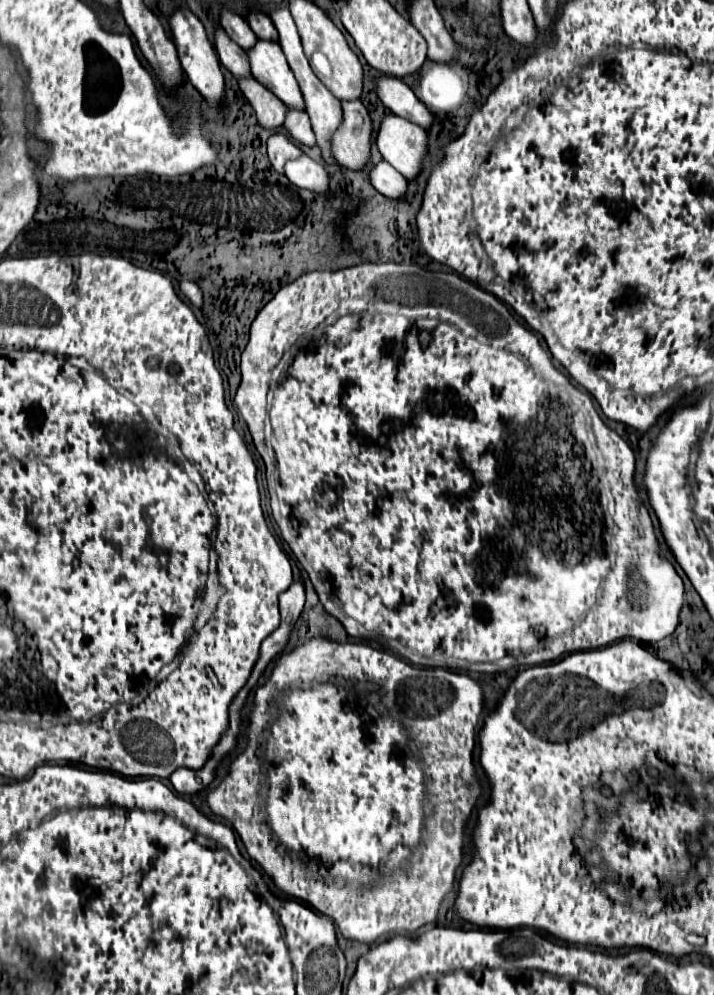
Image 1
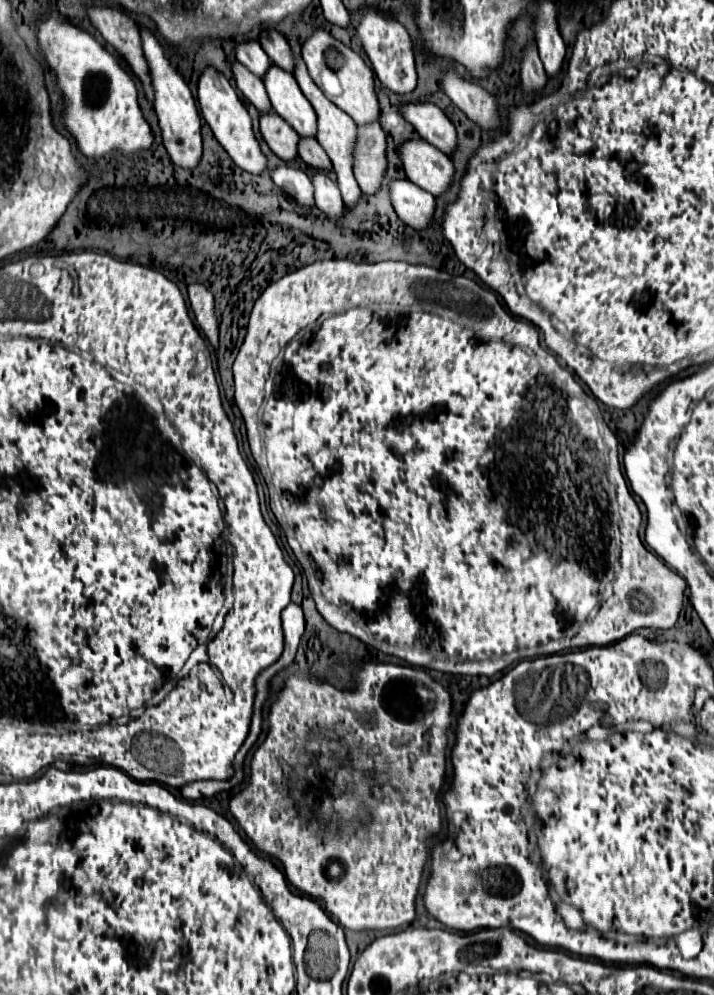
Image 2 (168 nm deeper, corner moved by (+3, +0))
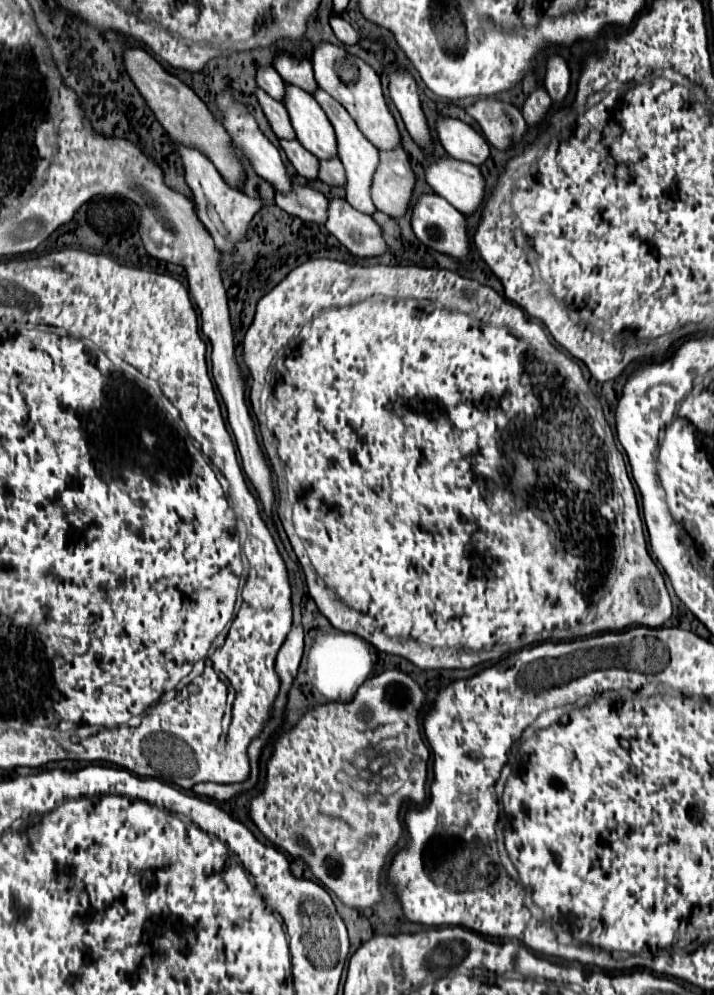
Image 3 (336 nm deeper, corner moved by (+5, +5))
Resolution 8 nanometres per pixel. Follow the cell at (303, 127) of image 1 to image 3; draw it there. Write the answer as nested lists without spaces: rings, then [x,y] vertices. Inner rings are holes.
[[[330,157],[330,159],[322,159],[320,161],[318,179],[324,181],[324,183],[328,183],[328,185],[344,185],[346,183],[344,167],[338,161],[338,157]]]

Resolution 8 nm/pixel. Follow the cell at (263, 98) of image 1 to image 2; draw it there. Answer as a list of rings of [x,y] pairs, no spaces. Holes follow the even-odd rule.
[[[262,114],[260,116],[260,132],[262,138],[268,142],[270,150],[282,158],[284,162],[292,162],[298,158],[298,140],[300,136],[294,132],[292,126],[288,126],[280,116]]]

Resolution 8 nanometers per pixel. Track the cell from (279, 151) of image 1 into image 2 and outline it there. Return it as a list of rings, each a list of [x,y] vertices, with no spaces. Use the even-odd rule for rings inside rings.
[[[280,166],[270,170],[270,176],[278,188],[282,188],[300,206],[314,206],[314,186],[310,178],[292,166]]]

